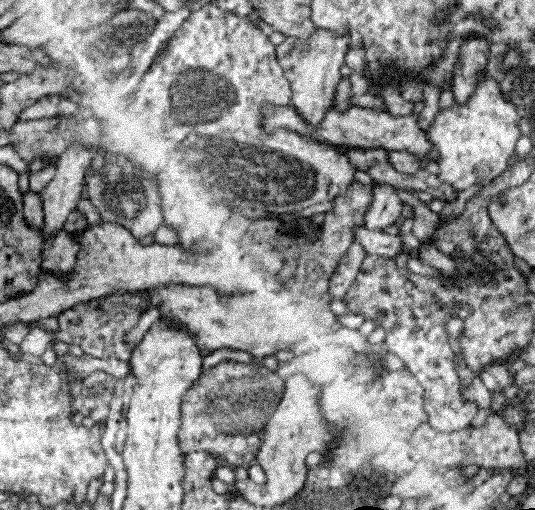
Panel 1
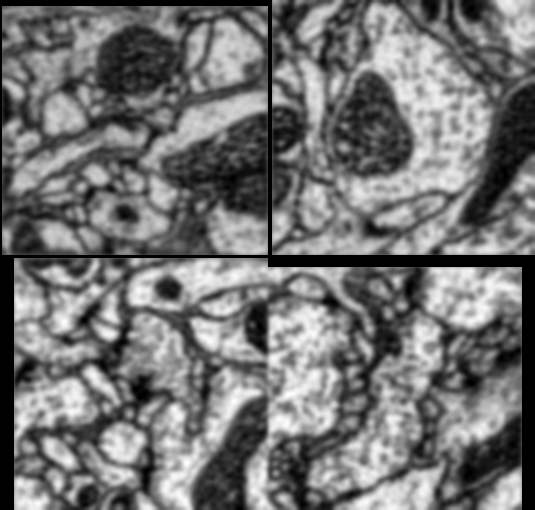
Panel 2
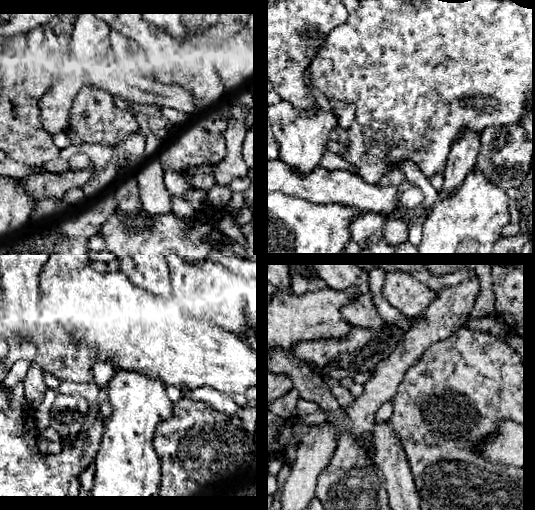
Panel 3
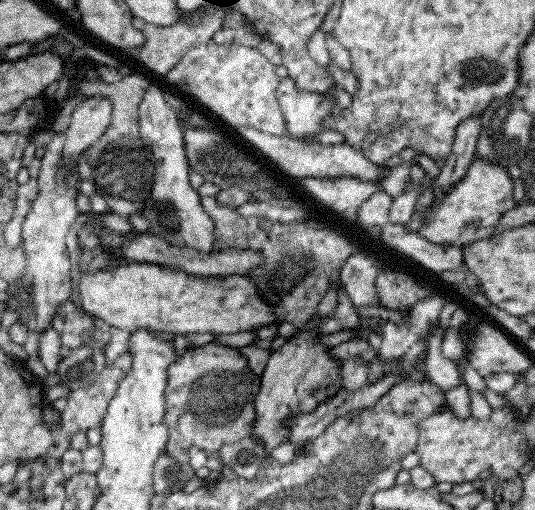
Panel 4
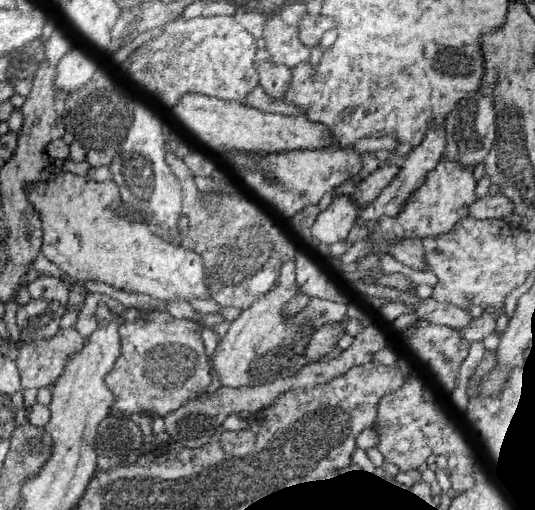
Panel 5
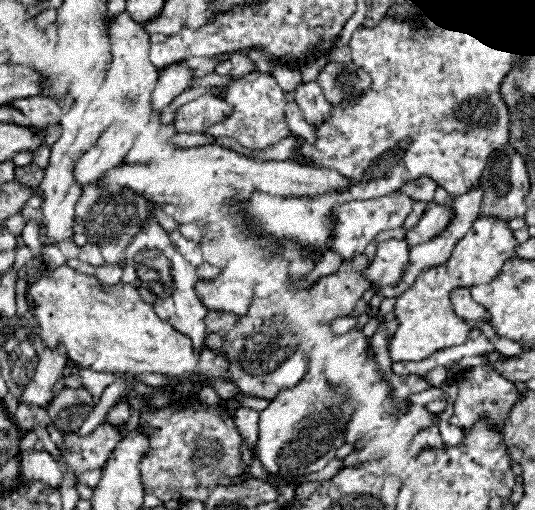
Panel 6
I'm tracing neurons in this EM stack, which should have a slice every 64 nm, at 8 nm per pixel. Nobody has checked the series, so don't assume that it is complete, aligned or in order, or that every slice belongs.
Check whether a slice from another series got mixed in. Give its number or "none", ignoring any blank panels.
2

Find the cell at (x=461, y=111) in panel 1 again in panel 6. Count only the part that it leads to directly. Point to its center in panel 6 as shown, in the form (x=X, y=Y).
(x=427, y=323)

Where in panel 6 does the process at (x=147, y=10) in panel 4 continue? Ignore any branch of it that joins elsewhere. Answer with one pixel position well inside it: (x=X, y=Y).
(x=144, y=5)

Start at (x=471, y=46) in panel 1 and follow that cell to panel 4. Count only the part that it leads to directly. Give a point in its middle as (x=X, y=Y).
(x=465, y=148)

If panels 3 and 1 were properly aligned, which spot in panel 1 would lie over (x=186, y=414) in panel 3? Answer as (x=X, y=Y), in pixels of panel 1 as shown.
(x=213, y=372)

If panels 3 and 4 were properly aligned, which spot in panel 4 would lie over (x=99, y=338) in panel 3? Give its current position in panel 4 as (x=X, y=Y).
(x=115, y=301)

